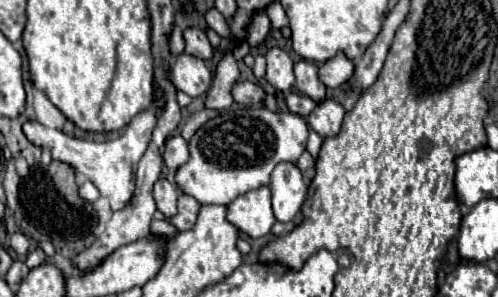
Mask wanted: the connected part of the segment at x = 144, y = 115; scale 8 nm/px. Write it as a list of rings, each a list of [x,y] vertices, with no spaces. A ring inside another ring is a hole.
[[[155,85],[155,103],[147,111],[137,113],[115,141],[105,141],[105,143],[95,143],[95,141],[69,137],[63,131],[47,129],[37,121],[27,121],[23,131],[25,131],[25,135],[27,135],[27,139],[31,143],[51,149],[53,159],[63,161],[63,163],[71,165],[73,169],[77,169],[85,179],[89,179],[99,189],[99,193],[103,197],[107,197],[111,209],[119,211],[131,199],[131,193],[135,189],[135,165],[139,163],[139,159],[143,157],[143,153],[145,153],[145,149],[147,149],[149,141],[151,141],[151,133],[153,133],[153,129],[157,125],[157,119],[161,115],[163,105],[165,105],[165,95]]]

